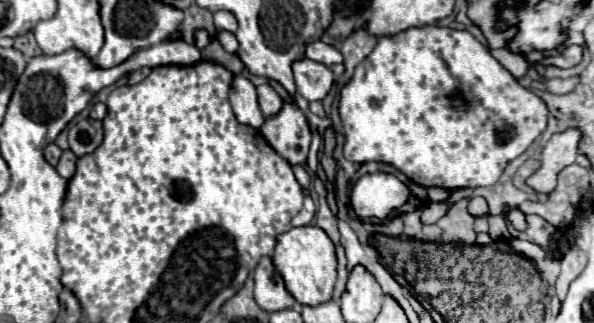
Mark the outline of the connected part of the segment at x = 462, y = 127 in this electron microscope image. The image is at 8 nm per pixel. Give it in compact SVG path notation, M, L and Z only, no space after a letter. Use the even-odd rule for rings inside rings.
M438 25L421 26L421 28L407 28L395 36L381 36L375 50L367 56L367 60L357 68L351 82L347 86L343 86L341 90L341 100L339 100L339 114L341 114L341 122L345 128L345 158L351 162L383 162L383 164L391 164L397 170L401 170L407 178L411 178L415 184L429 188L429 186L439 186L439 188L447 188L447 190L457 190L457 188L477 188L477 186L493 186L499 176L503 174L507 162L511 162L513 158L517 158L519 154L523 154L527 150L527 146L545 130L547 126L547 110L545 110L545 102L533 94L531 90L523 88L487 50L487 46L483 46L475 36L471 36L467 30L453 30L453 28L445 28ZM501 124L513 124L513 136L503 140L499 138L499 130Z

